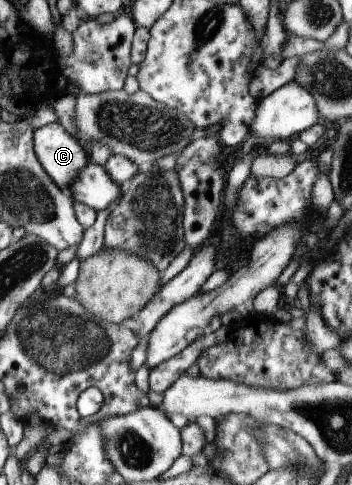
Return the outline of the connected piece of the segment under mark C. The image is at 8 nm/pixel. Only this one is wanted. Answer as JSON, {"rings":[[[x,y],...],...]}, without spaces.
{"rings":[[[58,121],[33,131],[33,148],[48,177],[67,193],[78,179],[78,173],[91,164],[88,148]]]}

